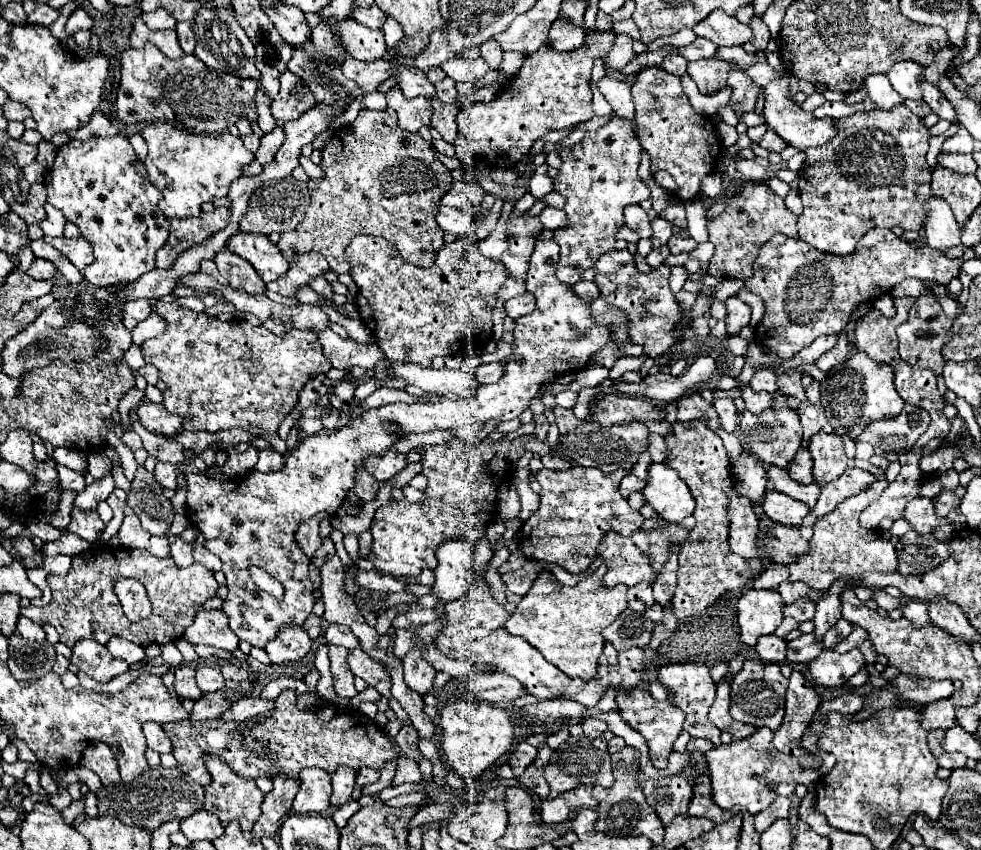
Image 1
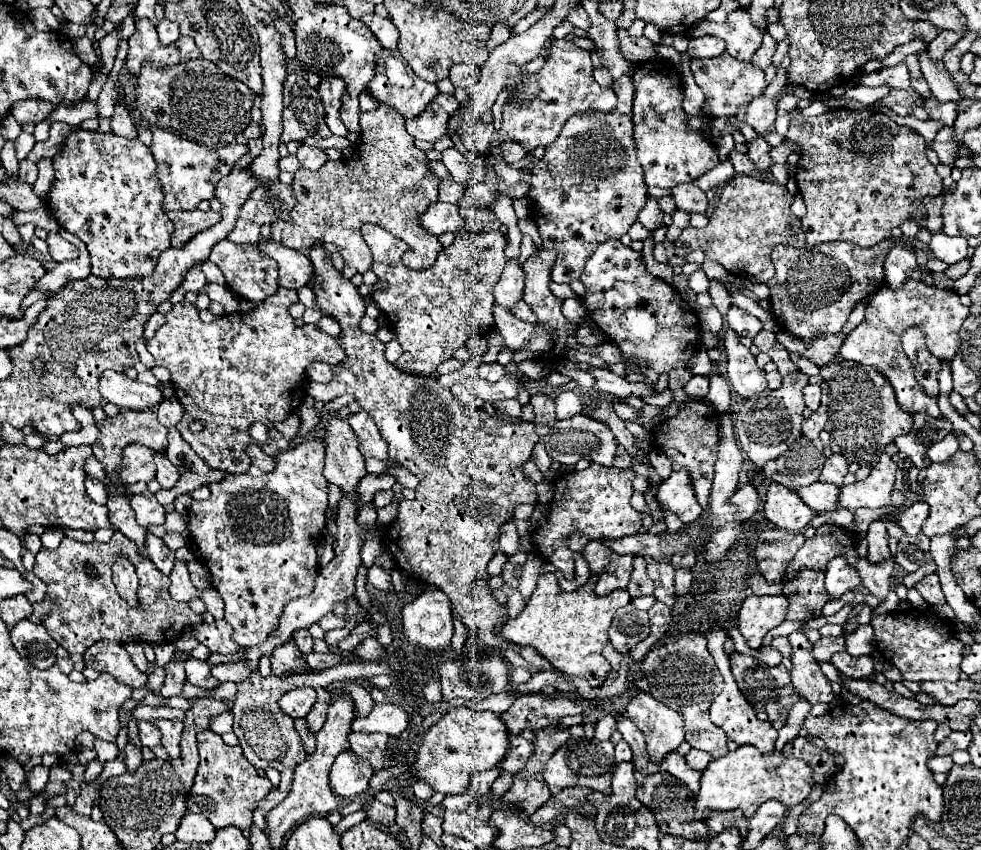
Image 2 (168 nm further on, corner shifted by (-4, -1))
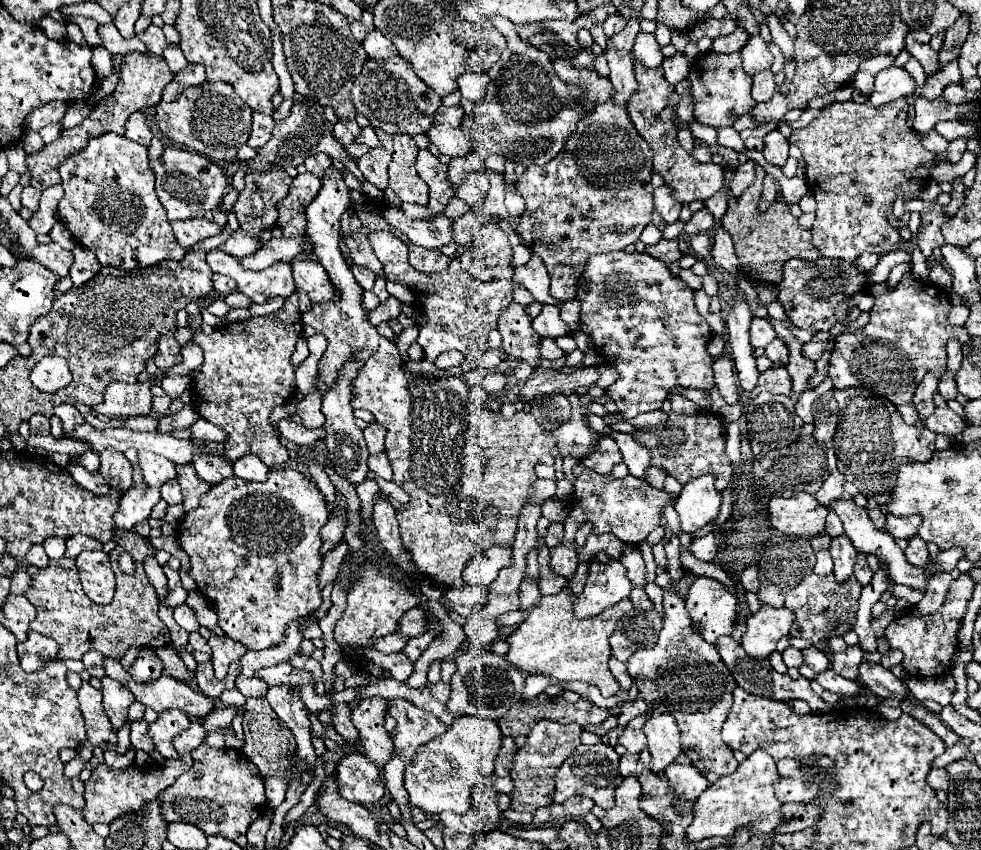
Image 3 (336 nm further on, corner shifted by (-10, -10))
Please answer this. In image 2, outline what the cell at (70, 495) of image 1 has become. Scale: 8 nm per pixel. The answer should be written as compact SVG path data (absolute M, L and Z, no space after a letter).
M89 457L89 459L85 461L85 473L87 473L87 475L91 475L91 477L97 477L97 479L101 479L101 481L105 481L103 465L101 465L101 463L97 463L97 459L95 459L95 457Z

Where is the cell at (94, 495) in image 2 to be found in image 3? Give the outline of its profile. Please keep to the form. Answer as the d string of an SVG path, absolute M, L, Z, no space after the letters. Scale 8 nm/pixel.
M69 466L69 472L71 472L71 476L73 476L73 480L75 480L77 484L81 484L81 486L87 488L87 490L91 490L93 494L105 496L105 494L109 492L109 488L107 488L103 476L99 476L99 472L93 474L93 472L85 470L83 466Z

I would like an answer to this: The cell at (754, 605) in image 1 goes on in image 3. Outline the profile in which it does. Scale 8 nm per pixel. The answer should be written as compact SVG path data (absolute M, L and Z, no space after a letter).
M761 606L757 614L747 616L747 630L743 636L743 650L753 658L767 658L781 636L789 634L791 624L795 622L795 614L781 606Z

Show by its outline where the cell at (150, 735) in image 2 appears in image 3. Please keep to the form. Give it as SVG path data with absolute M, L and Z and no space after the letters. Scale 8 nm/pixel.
M135 720L131 724L131 744L149 754L149 752L155 750L155 744L151 742L151 738L147 734L147 728L149 728L149 724L145 720Z

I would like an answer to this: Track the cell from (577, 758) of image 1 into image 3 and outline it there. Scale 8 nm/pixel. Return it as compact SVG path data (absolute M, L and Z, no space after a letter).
M595 744L595 746L579 746L559 768L555 776L555 794L553 802L563 802L569 796L587 796L595 800L597 806L601 808L611 808L615 806L615 788L621 784L621 774L619 774L619 756L609 744Z

